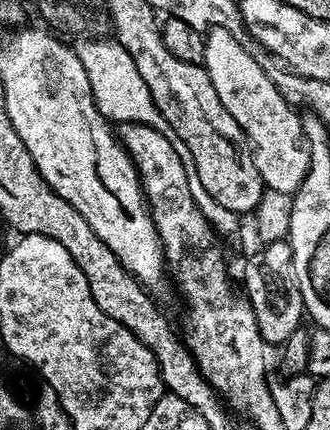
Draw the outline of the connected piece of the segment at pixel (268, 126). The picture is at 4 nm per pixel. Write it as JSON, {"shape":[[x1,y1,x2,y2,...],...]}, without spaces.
{"shape":[[217,26,206,34,204,65,216,88,216,96,220,96,220,104,228,108,232,120,240,124,250,141,263,187,294,195,310,163,310,145,302,131,299,111,284,100,276,84,268,80,264,68,260,68,258,61,250,55,249,49,224,28]]}

